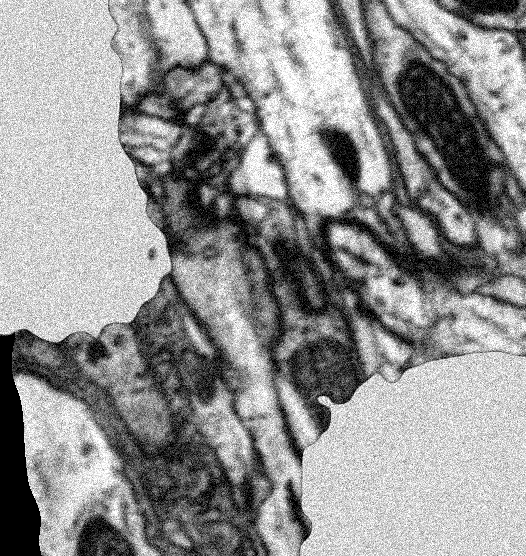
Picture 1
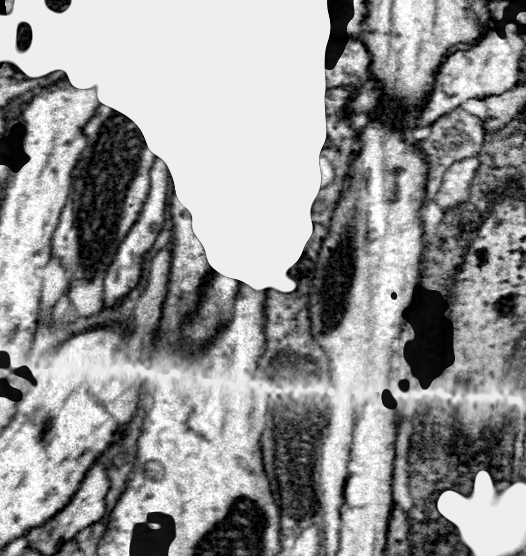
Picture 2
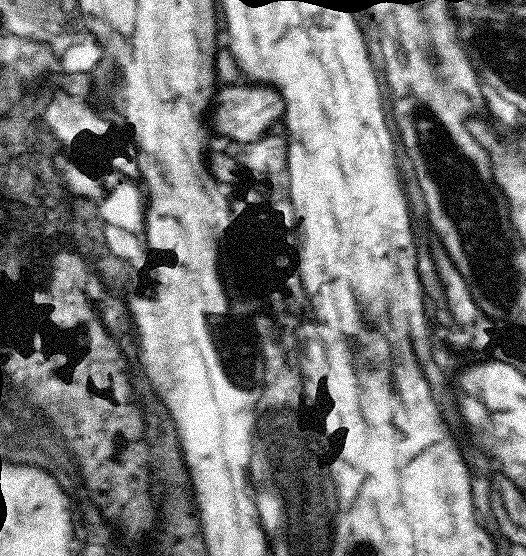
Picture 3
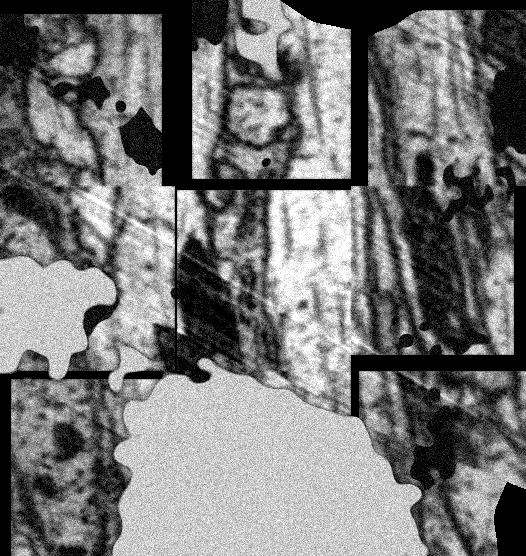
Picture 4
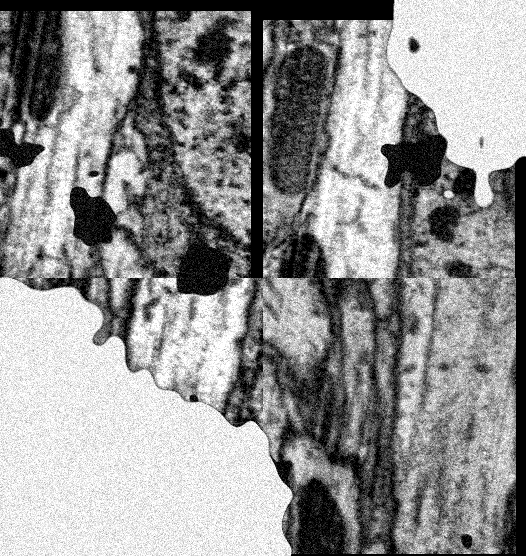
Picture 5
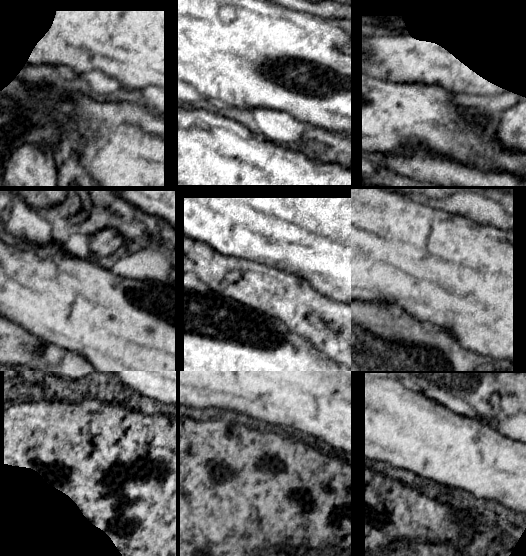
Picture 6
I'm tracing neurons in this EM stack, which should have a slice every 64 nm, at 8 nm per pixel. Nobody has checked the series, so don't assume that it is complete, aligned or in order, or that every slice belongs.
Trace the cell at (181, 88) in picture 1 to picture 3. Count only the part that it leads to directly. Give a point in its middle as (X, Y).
(244, 113)

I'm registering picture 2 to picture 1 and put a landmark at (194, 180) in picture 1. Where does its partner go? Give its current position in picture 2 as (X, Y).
(369, 161)

